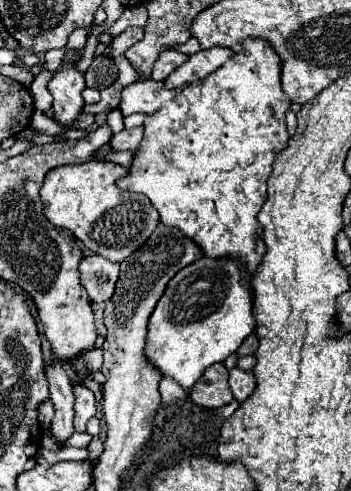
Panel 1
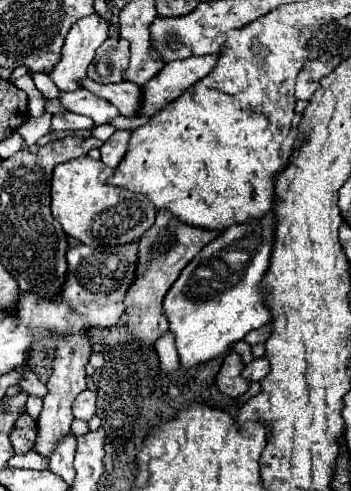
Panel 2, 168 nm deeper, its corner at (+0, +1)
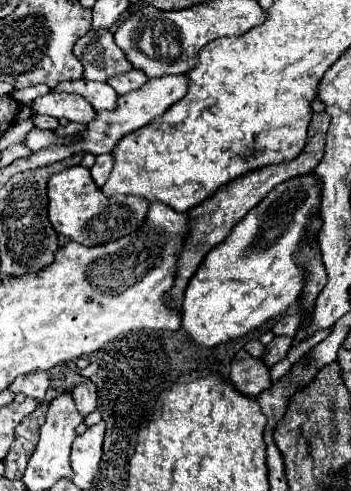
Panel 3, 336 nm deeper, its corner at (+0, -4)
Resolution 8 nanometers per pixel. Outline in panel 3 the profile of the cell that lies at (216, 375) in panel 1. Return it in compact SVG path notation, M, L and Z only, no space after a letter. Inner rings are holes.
M244 349L238 351L230 363L230 383L236 387L238 393L256 397L270 387L270 373L268 367L260 361L250 357Z

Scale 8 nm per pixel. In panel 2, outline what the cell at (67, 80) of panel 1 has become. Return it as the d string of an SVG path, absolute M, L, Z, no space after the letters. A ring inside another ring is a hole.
M98 12L82 18L76 22L76 26L72 26L62 46L62 60L50 74L60 90L80 88L78 82L86 76L86 68L90 66L96 48L108 38L108 32L110 22Z

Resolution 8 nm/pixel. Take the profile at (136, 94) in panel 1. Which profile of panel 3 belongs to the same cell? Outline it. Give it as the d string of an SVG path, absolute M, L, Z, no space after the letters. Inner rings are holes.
M84 79L60 83L56 91L82 95L92 107L96 107L96 111L114 111L118 101L118 93L108 83L96 83L96 81L84 81Z

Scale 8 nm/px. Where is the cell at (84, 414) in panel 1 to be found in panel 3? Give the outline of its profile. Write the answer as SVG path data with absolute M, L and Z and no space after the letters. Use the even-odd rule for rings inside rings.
M84 381L72 389L72 397L76 401L76 409L86 417L96 409L96 387L90 381Z

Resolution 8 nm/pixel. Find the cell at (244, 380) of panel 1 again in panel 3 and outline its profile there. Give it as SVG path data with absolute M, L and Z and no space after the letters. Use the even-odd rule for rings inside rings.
M274 337L274 341L266 347L266 353L264 353L264 357L262 357L264 365L270 365L270 367L272 367L272 365L276 365L278 361L282 361L282 359L286 357L290 345L292 345L292 339L290 339L290 337Z

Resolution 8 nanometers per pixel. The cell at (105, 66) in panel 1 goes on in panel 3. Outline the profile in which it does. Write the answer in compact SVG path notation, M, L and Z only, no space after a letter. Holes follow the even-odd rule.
M90 31L74 47L74 55L84 65L84 79L108 81L114 75L132 71L132 63L114 43L110 31Z

